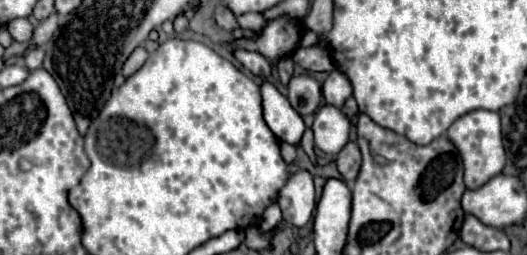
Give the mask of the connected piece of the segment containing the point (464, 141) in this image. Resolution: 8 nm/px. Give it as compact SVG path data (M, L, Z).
M486 109L470 111L452 123L452 127L448 129L448 137L450 141L456 141L456 147L460 149L460 155L464 161L464 183L468 189L482 187L486 181L490 181L494 175L502 171L506 161L506 151L502 145L498 113L486 111Z

